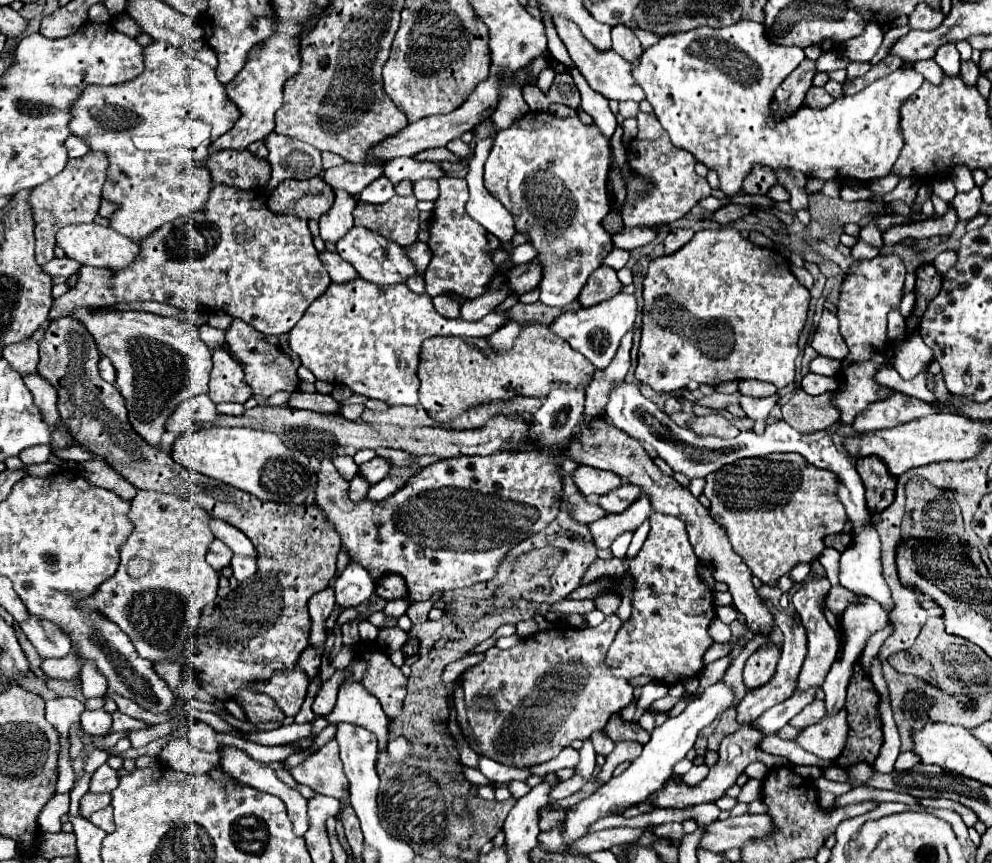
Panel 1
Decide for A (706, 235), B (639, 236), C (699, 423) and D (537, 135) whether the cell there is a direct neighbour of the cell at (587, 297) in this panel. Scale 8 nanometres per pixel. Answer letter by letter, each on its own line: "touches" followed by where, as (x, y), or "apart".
A: apart
B: apart
C: apart
D: touches (587, 280)

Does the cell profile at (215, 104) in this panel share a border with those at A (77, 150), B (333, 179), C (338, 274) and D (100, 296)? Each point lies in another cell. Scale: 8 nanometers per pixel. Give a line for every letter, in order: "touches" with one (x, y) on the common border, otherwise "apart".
A: touches (83, 140)
B: apart
C: apart
D: touches (181, 217)

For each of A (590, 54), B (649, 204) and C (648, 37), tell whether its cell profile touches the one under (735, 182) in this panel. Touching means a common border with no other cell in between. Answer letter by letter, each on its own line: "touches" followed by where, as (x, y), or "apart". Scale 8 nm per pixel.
A: touches (637, 84)
B: touches (671, 140)
C: touches (653, 44)

